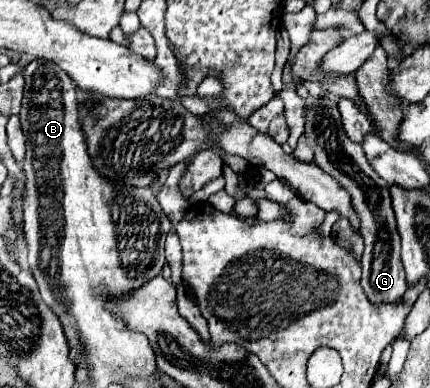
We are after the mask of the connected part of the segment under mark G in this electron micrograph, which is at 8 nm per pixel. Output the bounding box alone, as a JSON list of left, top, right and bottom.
[305,96,407,304]

